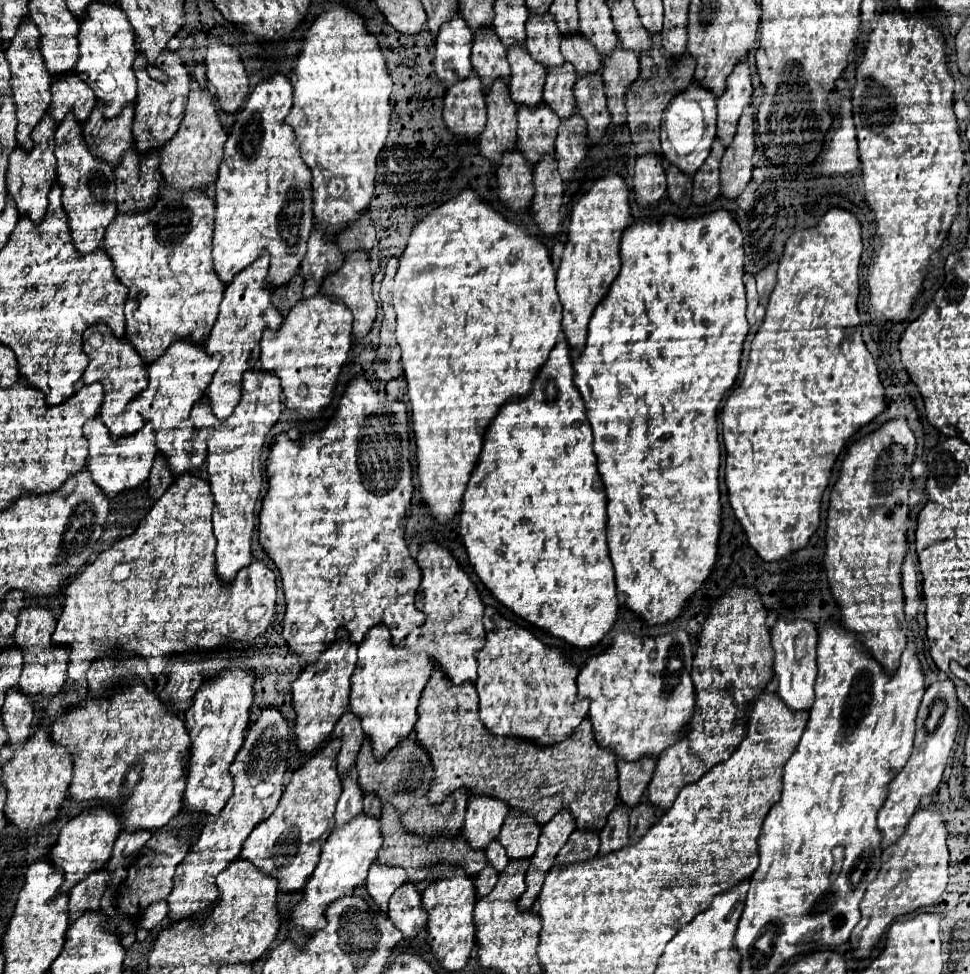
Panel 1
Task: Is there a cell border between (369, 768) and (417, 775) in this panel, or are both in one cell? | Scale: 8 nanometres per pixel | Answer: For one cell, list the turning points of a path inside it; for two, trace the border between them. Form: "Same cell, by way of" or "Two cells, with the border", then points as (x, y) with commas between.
Same cell, by way of (393, 778)

